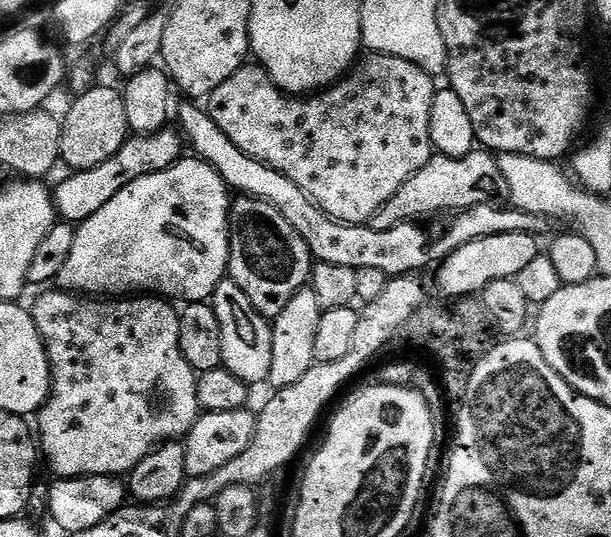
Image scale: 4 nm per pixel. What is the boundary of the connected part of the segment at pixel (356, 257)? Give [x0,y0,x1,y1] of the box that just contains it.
[176,104,552,278]

